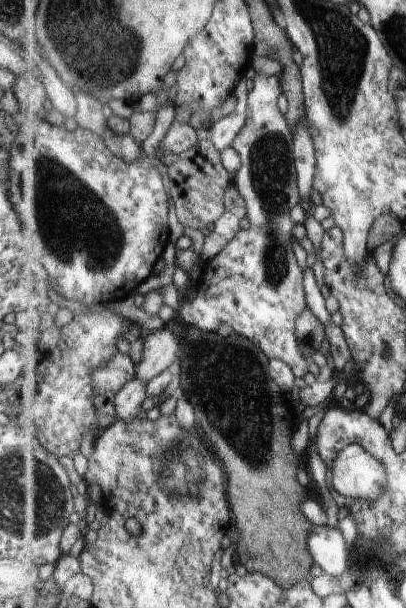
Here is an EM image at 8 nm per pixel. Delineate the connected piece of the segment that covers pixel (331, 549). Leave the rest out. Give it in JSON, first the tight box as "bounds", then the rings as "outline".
{"bounds":[311,526,349,576],"outline":[[[317,526],[311,537],[311,549],[325,572],[340,576],[347,570],[349,561],[345,553],[344,531],[340,527]]]}

